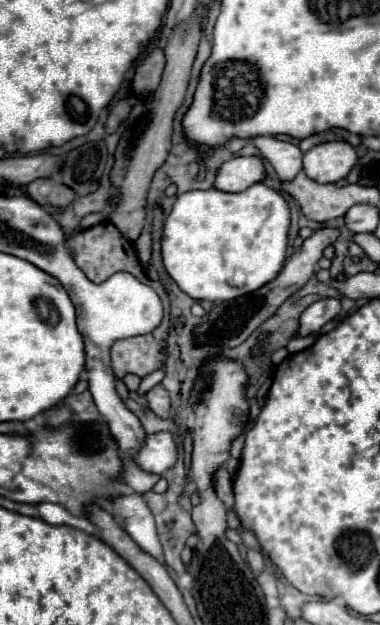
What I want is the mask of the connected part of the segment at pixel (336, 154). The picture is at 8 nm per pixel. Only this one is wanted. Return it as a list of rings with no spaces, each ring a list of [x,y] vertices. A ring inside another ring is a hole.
[[[325,141],[303,155],[303,171],[319,183],[337,183],[345,179],[355,163],[357,153],[347,141]]]

